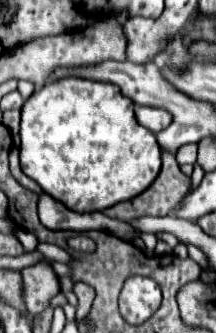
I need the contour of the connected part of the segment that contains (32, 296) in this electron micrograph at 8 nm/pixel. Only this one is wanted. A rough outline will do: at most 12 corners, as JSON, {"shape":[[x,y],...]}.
{"shape":[[50,264],[22,270],[24,302],[40,314],[60,292]]}

